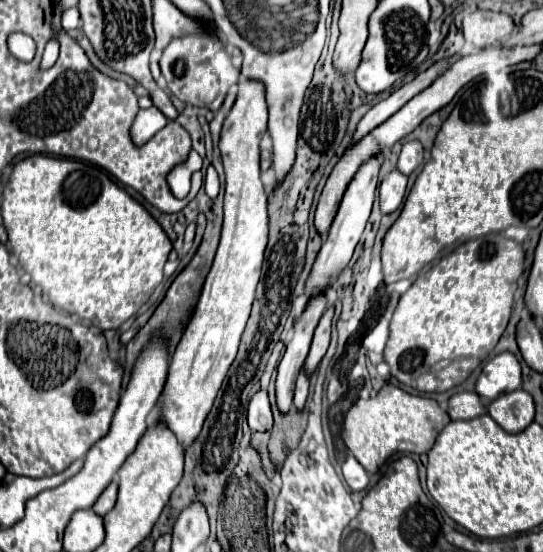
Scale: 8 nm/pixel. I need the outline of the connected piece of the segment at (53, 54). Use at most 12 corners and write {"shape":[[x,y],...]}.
{"shape":[[53,39],[43,52],[41,69],[49,69],[59,57],[59,43]]}

